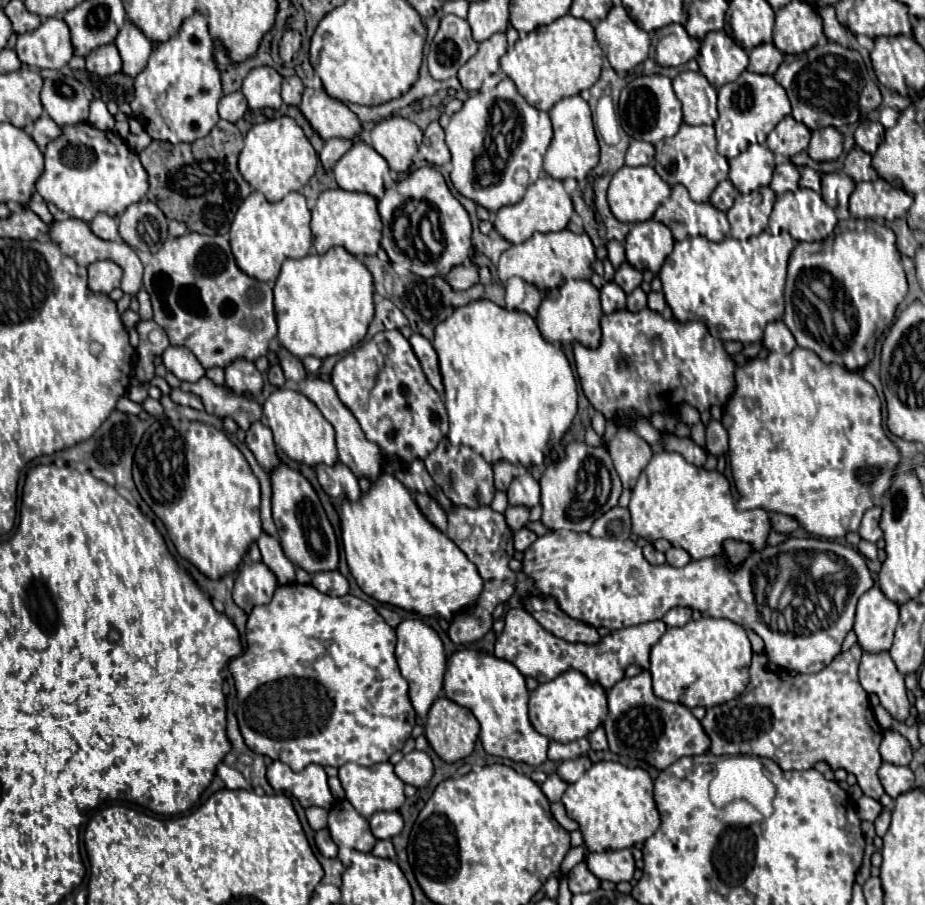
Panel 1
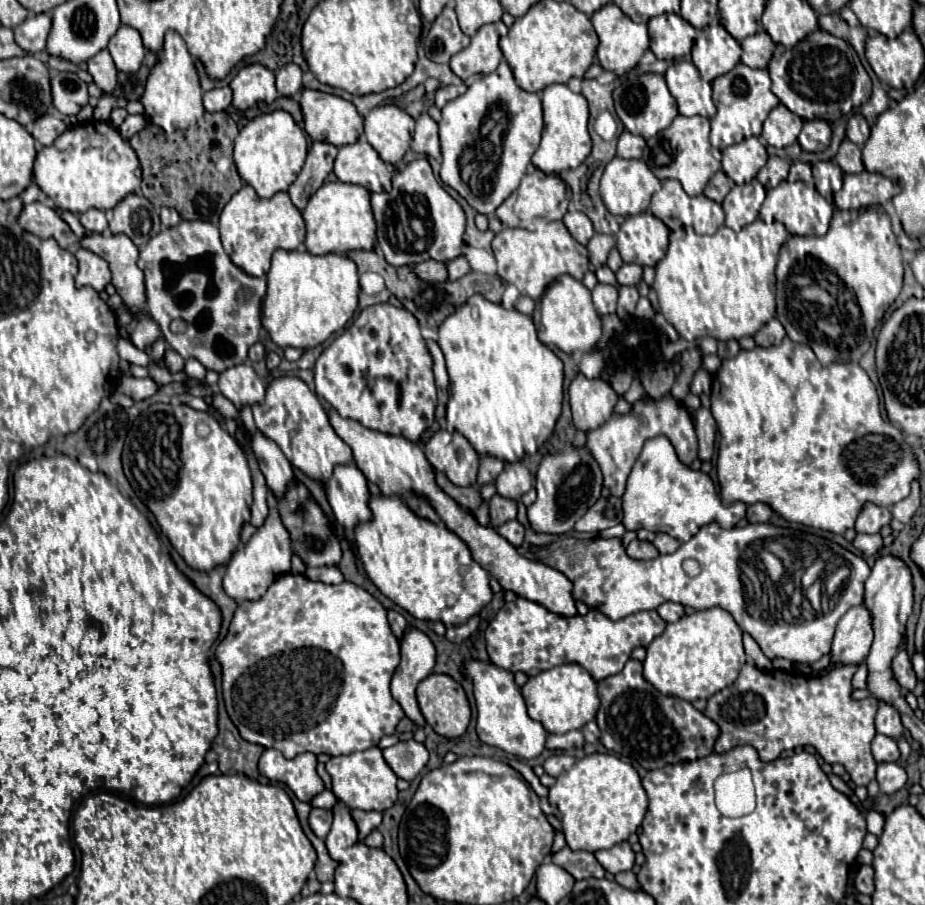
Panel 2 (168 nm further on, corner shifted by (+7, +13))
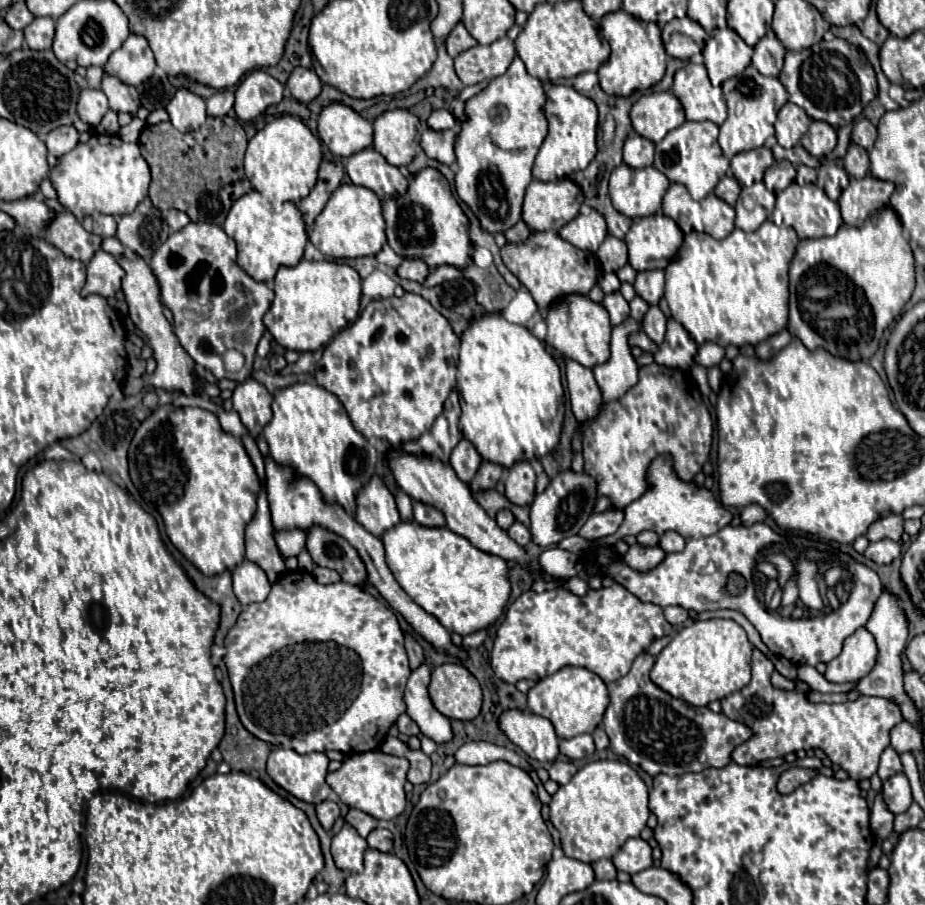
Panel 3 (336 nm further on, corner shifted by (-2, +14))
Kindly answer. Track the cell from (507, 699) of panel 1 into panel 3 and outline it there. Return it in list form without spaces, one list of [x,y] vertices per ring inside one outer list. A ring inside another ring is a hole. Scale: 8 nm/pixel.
[[[507,710],[501,714],[499,726],[529,758],[539,762],[553,762],[557,758],[559,738],[547,718],[531,712]]]

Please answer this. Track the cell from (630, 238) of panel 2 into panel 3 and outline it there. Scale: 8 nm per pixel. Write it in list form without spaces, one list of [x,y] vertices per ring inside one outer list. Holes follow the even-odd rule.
[[[657,212],[653,216],[635,218],[629,234],[625,236],[629,264],[637,272],[663,270],[681,248],[681,242],[681,228],[671,218],[665,218],[665,214]]]

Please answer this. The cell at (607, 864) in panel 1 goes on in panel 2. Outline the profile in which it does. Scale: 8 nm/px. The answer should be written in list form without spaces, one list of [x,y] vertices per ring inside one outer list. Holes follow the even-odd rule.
[[[622,841],[618,845],[614,845],[612,849],[604,849],[604,851],[596,851],[594,853],[598,863],[608,871],[608,873],[622,873],[622,871],[630,871],[634,865],[634,851],[630,847],[628,841]]]

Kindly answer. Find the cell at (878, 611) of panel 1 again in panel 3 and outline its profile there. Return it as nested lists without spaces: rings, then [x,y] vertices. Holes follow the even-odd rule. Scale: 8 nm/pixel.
[[[859,628],[847,638],[843,652],[827,664],[825,678],[829,682],[857,682],[877,664],[877,644],[867,628]]]

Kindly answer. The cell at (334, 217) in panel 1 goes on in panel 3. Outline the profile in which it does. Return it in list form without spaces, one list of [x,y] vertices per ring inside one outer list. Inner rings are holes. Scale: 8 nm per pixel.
[[[339,186],[331,194],[323,212],[317,216],[315,226],[309,234],[309,242],[319,248],[323,256],[333,260],[375,256],[385,244],[385,220],[381,214],[381,200],[363,186]]]

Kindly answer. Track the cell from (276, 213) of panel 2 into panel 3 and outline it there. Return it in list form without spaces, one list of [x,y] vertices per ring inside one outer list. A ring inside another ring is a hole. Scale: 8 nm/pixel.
[[[251,190],[241,196],[229,210],[223,230],[237,244],[237,264],[257,282],[273,282],[281,266],[295,266],[303,258],[307,244],[307,230],[301,212],[293,202],[273,206],[259,192]]]

